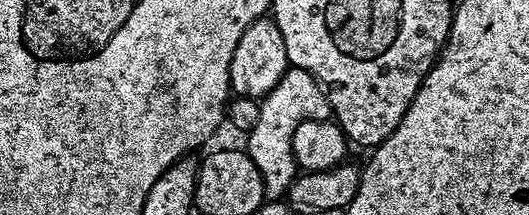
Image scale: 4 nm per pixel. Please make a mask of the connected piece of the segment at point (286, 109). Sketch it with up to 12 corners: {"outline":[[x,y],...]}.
{"outline":[[291,67],[259,101],[245,152],[264,194],[279,199],[297,176],[294,131],[328,120],[323,86]]}

